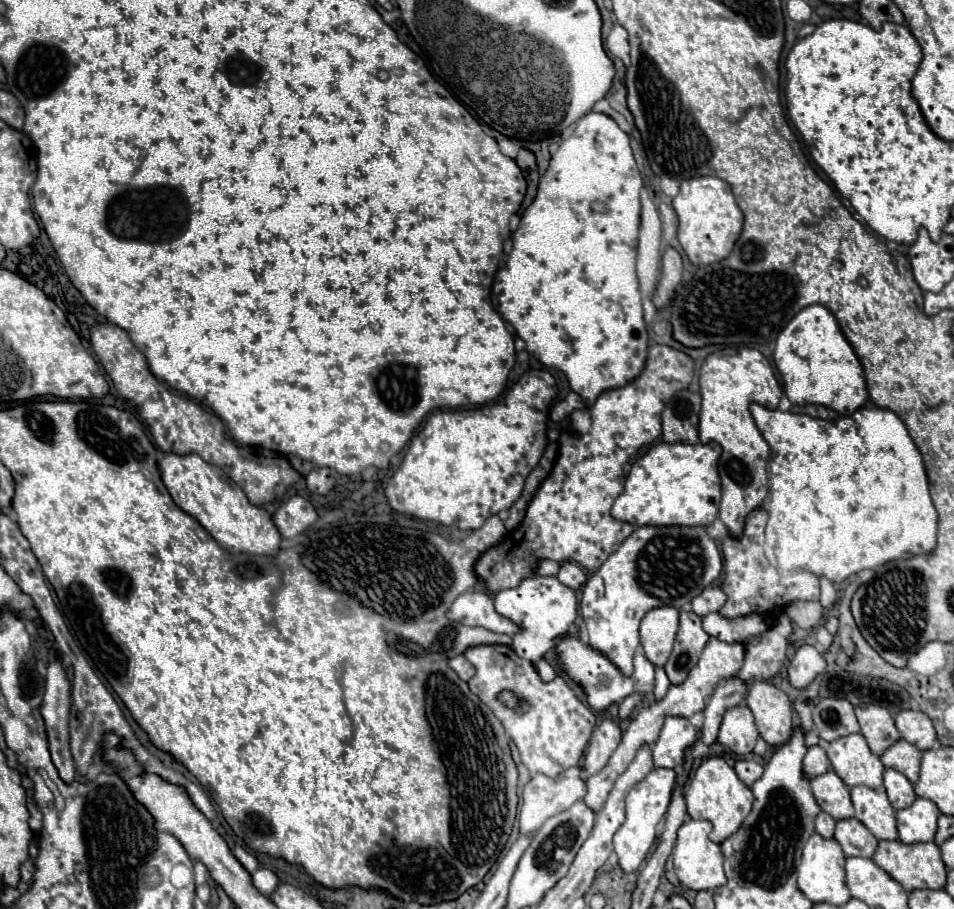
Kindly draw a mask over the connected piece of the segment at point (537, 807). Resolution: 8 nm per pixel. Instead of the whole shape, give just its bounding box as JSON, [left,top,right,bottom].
[518,767,586,833]

